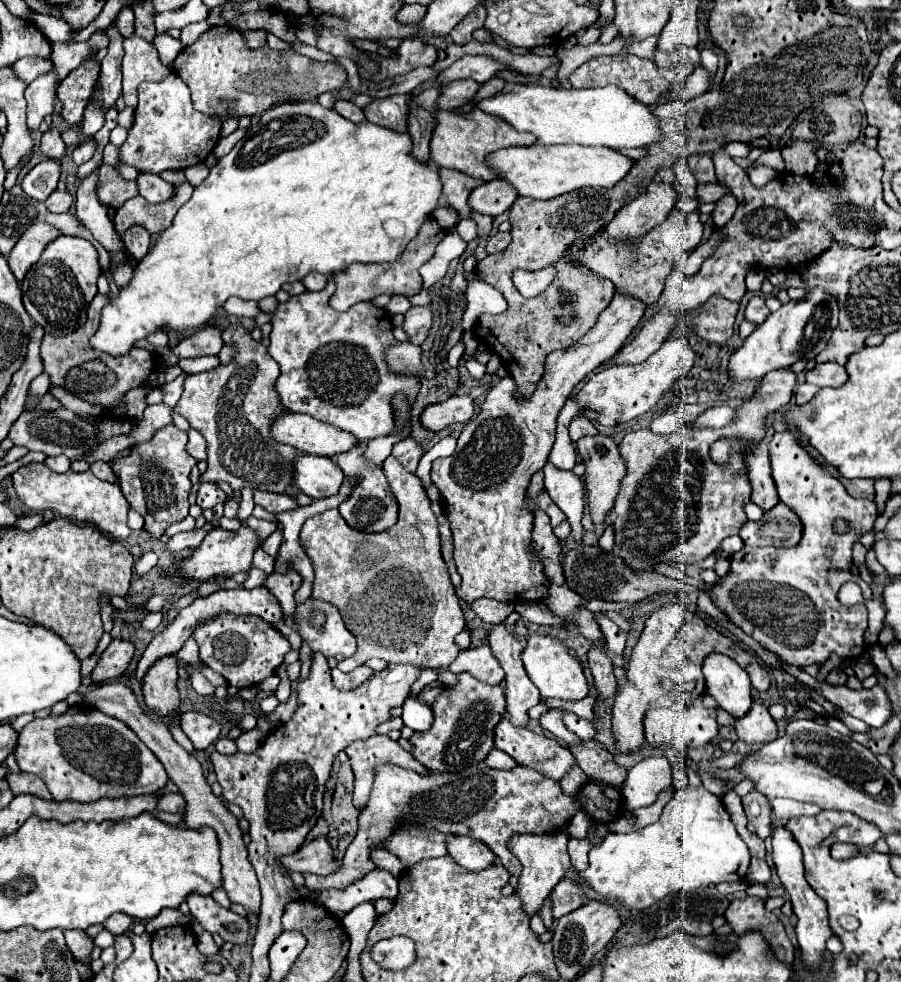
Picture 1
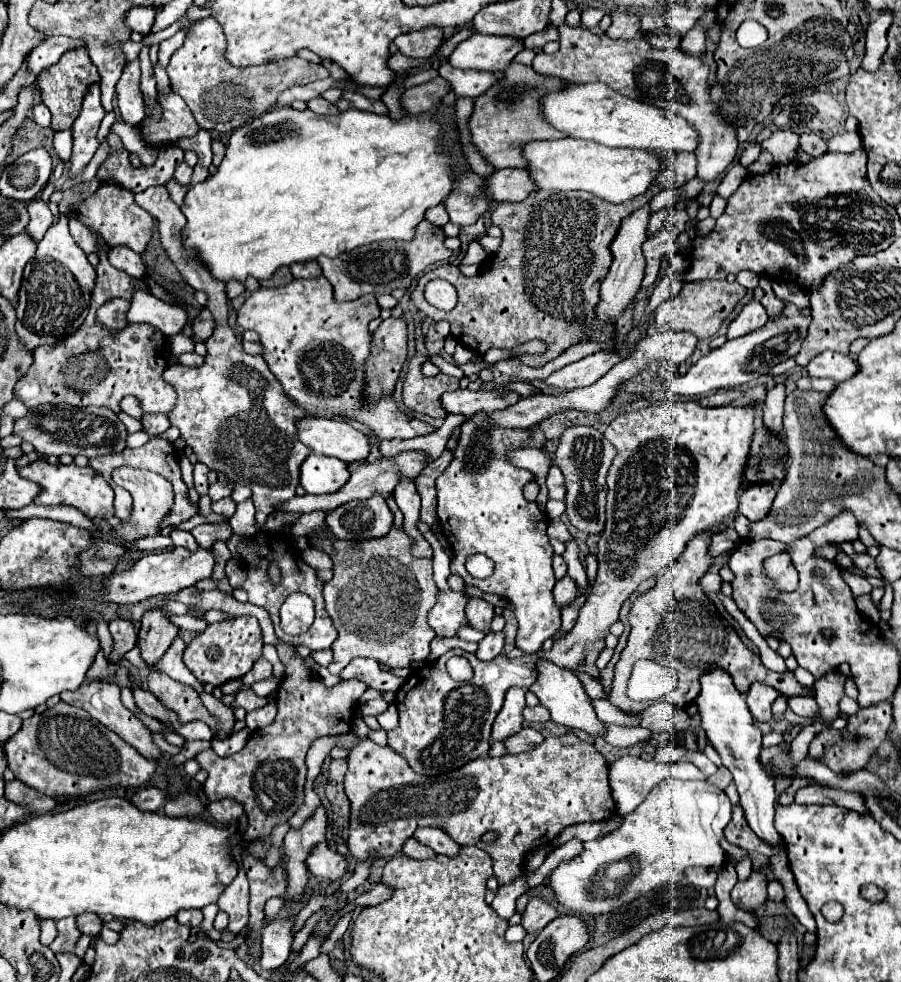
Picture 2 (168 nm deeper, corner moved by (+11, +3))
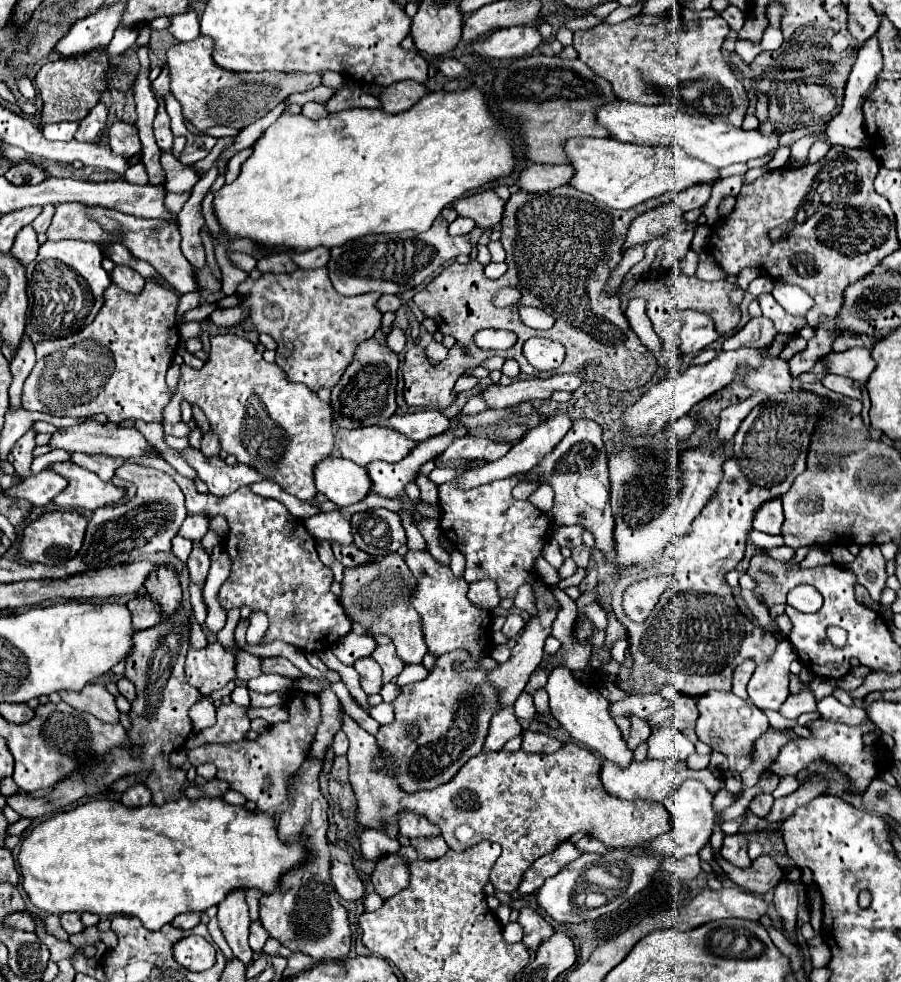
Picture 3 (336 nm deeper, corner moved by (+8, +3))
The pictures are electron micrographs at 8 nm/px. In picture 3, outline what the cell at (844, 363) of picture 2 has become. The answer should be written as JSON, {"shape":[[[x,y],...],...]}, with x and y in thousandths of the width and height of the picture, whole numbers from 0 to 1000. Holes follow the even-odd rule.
{"shape":[[[945,354],[933,360],[920,360],[913,365],[918,377],[931,383],[940,383],[949,389],[962,389],[971,377],[971,367],[964,354]]]}

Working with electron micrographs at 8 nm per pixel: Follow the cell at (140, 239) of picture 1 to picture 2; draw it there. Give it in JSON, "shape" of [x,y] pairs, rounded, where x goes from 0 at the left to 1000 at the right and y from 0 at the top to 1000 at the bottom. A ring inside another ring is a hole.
{"shape":[[[127,251],[127,253],[122,253],[120,263],[122,263],[127,273],[138,275],[147,283],[158,283],[160,281],[160,269],[158,269],[155,259],[151,259],[142,251]]]}

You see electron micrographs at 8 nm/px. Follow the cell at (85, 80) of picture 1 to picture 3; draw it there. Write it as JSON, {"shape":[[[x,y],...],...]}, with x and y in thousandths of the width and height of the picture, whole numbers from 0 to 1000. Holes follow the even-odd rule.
{"shape":[[[107,52],[88,59],[72,59],[50,65],[41,73],[41,90],[48,98],[43,130],[70,122],[92,122],[101,114],[101,110],[110,104],[112,94],[117,92],[117,71],[119,71],[119,56]]]}

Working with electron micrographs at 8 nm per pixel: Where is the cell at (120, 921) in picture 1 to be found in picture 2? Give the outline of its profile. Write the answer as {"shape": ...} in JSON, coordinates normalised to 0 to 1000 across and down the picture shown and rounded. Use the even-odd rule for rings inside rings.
{"shape":[[[91,931],[87,937],[87,945],[91,951],[98,951],[98,953],[109,953],[111,947],[113,947],[113,935],[107,933],[107,931]]]}

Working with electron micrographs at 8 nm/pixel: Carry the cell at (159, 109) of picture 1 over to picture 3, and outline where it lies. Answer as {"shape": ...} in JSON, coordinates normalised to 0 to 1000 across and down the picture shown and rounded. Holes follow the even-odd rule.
{"shape":[[[50,210],[48,216],[37,224],[34,230],[39,230],[37,234],[39,234],[41,238],[52,236],[52,232],[54,232],[54,228],[57,228],[57,222],[59,222],[59,216],[61,216],[61,210]]]}

